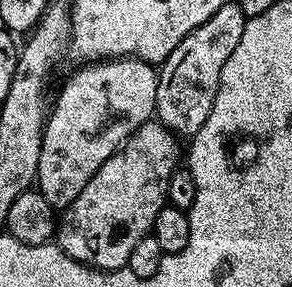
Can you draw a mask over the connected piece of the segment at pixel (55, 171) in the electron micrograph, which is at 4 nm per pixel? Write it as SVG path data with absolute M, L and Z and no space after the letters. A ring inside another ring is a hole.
M106 59L81 66L81 71L76 71L64 83L64 88L60 91L60 96L55 96L54 102L51 104L48 112L48 122L44 125L44 136L42 137L42 153L38 157L38 173L36 174L35 186L42 193L42 197L46 197L46 201L50 201L50 205L57 209L69 207L74 201L74 197L78 197L78 193L82 193L82 189L86 189L86 181L90 181L90 177L94 177L94 173L98 173L98 169L102 169L102 165L106 165L106 161L114 154L123 143L127 141L132 134L142 126L143 123L149 122L156 113L156 76L157 68L151 63L142 61L141 59Z

